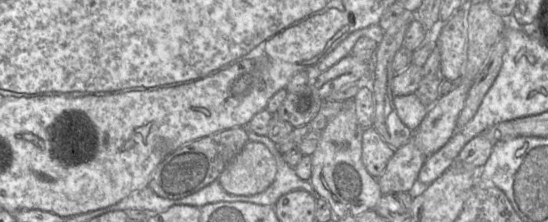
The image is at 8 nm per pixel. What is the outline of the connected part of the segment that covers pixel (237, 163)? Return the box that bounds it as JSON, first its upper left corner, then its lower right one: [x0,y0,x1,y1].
[219,141,277,196]

